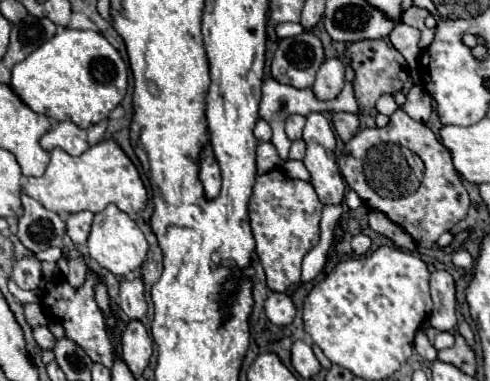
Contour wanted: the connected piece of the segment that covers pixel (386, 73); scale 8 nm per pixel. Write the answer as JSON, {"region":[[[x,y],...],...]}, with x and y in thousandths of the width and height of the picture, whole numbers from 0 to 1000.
{"region":[[[741,102],[741,108],[724,108],[716,118],[704,123],[704,150],[712,155],[712,171],[724,186],[724,207],[720,207],[720,234],[724,234],[724,255],[733,270],[733,291],[737,297],[753,297],[753,286],[765,281],[765,265],[786,249],[786,244],[806,244],[806,239],[822,239],[831,244],[843,228],[843,213],[835,202],[835,181],[827,165],[827,150],[790,118],[786,102]]]}

